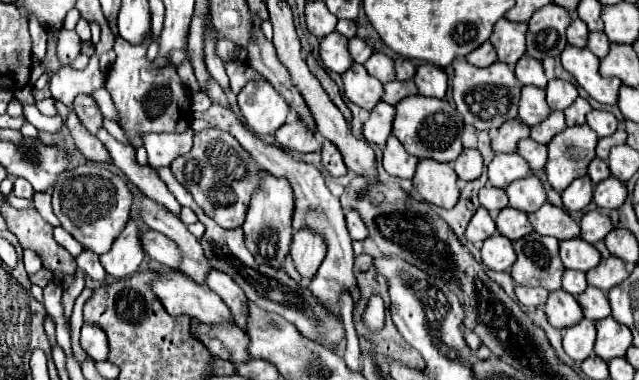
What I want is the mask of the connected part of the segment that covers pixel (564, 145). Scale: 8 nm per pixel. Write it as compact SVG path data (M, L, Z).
M588 125L568 127L566 131L558 133L558 135L548 143L546 175L548 175L550 185L552 185L558 193L562 193L574 179L586 175L590 161L596 157L596 143L598 143L598 135L596 135Z

